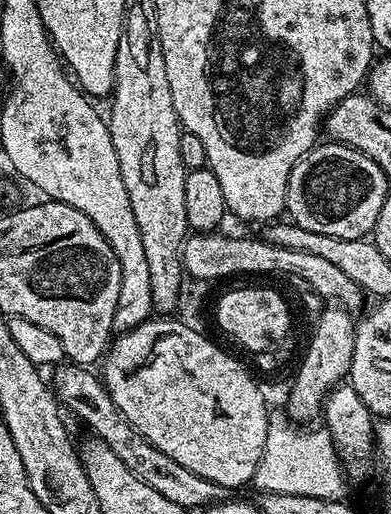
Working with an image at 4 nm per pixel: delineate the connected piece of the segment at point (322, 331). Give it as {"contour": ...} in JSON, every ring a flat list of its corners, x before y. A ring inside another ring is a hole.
{"contour":[[324,307,319,310,316,330,308,341,308,350,300,361,300,370,292,381,292,390,288,393,287,416,296,423,312,423,324,411,324,401,328,394,347,378,350,363,354,359,354,335,356,326,354,317,347,309],[328,308,328,309,324,309],[308,421,308,422,304,422]]}

